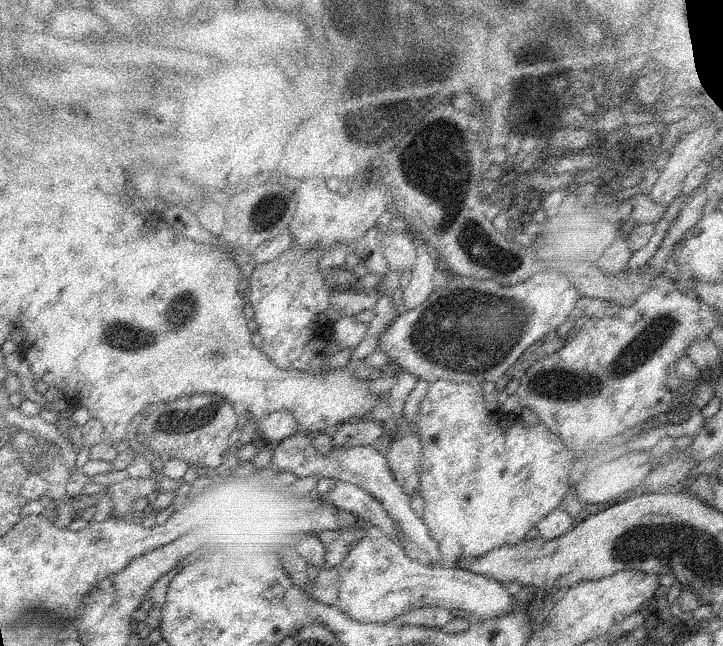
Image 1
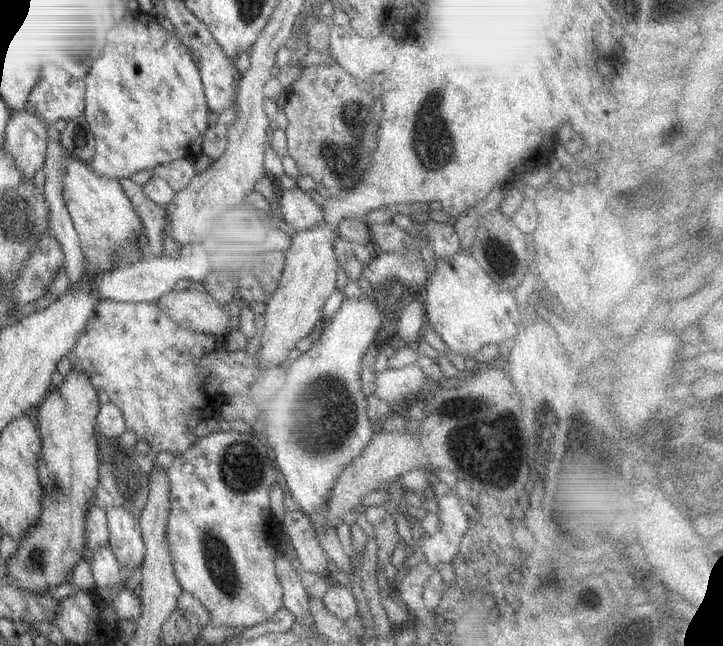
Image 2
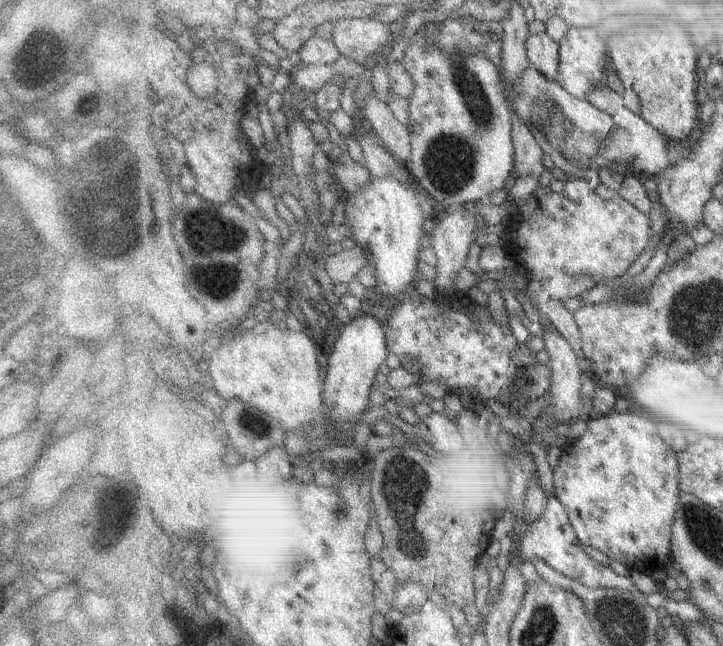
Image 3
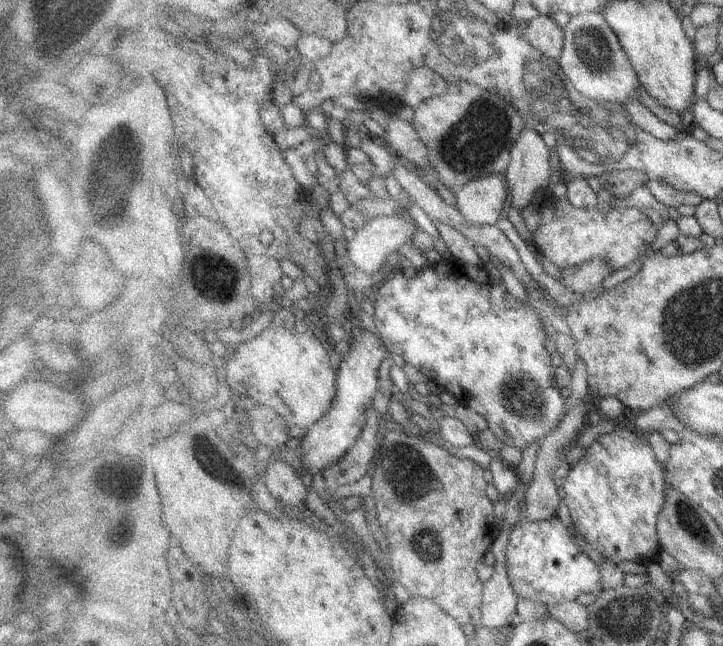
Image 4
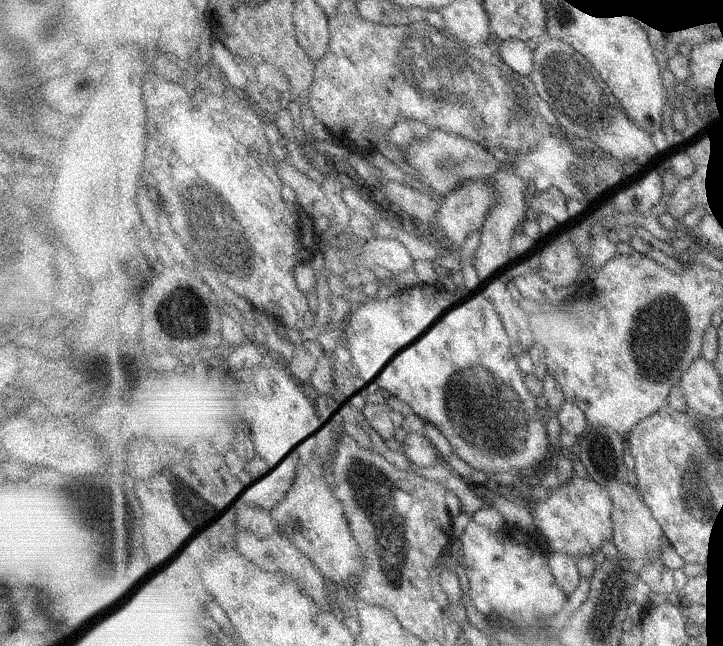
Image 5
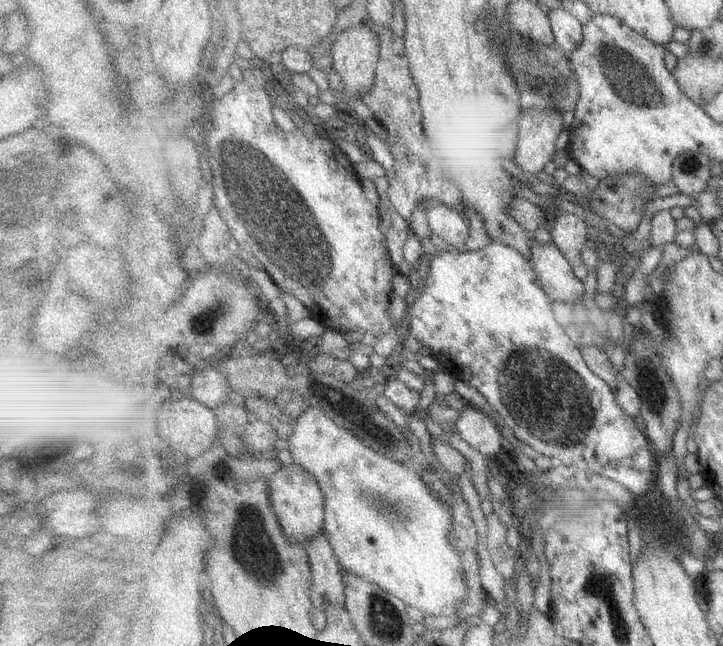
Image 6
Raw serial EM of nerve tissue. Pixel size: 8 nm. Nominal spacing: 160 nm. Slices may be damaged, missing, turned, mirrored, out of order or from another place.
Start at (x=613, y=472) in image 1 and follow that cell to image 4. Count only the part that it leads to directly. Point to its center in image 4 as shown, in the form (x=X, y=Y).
(x=544, y=33)

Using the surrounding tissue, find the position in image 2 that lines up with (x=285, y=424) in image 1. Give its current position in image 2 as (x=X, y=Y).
(x=297, y=218)

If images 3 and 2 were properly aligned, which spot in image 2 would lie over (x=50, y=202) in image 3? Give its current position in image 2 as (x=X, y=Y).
(x=635, y=516)

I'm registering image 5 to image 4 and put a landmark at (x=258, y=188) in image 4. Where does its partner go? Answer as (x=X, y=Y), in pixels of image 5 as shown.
(x=224, y=215)

